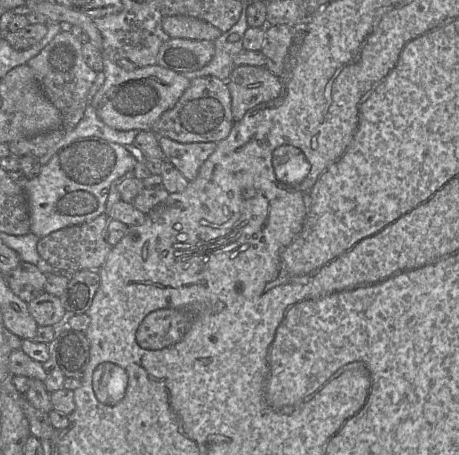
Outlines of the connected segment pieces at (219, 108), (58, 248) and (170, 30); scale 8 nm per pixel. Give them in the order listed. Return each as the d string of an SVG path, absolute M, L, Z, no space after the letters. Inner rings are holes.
M203 76L190 81L190 85L176 104L160 116L151 130L158 137L168 137L180 143L218 143L229 135L233 124L231 96L227 81L214 76Z
M103 213L89 222L68 226L39 238L38 254L58 273L72 275L81 270L98 271L112 249L112 246L105 240L105 229L110 219L107 214Z
M174 15L163 17L163 30L170 38L215 41L222 31L194 17Z

